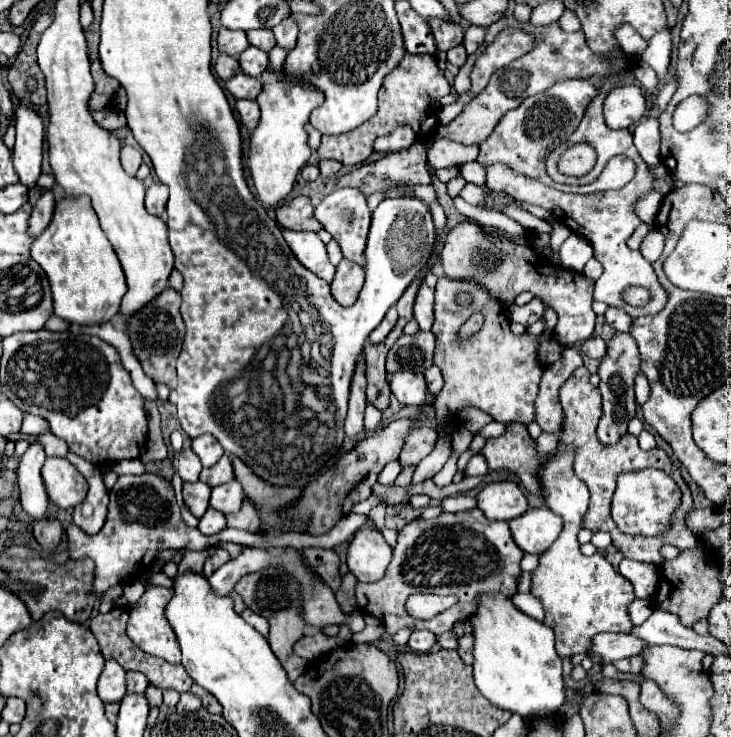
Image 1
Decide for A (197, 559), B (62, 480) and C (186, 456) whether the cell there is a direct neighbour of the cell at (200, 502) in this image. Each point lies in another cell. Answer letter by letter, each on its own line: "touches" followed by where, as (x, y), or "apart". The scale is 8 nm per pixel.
A: apart
B: apart
C: touches (190, 482)

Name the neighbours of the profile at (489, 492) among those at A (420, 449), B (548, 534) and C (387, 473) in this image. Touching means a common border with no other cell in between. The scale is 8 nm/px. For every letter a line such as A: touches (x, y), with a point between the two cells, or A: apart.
A: apart
B: touches (518, 515)
C: apart

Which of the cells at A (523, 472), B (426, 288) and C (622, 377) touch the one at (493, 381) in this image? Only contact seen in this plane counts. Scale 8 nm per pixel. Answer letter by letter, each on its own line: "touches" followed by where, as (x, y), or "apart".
A: touches (517, 422)
B: touches (433, 304)
C: apart

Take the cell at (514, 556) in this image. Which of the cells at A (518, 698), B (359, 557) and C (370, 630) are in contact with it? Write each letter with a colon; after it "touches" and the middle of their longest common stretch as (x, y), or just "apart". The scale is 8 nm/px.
A: touches (487, 592)
B: touches (384, 572)
C: touches (377, 618)

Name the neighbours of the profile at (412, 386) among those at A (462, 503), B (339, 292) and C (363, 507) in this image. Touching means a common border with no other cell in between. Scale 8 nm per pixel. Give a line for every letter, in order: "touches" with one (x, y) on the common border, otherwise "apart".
A: apart
B: apart
C: apart

